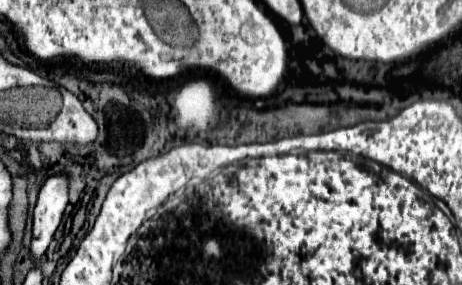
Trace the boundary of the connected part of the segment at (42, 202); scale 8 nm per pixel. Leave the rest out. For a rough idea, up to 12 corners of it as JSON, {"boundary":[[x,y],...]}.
{"boundary":[[62,174],[48,178],[32,218],[30,258],[40,260],[68,204]]}

